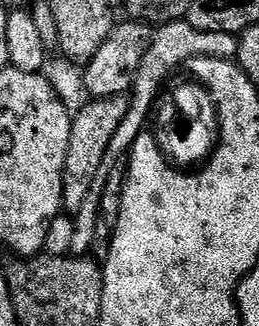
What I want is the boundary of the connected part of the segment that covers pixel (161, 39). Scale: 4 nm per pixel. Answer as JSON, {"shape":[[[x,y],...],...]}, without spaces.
{"shape":[[[187,19],[168,21],[166,25],[160,26],[154,32],[153,42],[147,55],[143,55],[143,63],[139,67],[137,78],[131,90],[127,119],[123,119],[119,131],[115,131],[115,139],[111,139],[111,147],[107,147],[107,155],[103,155],[103,167],[99,167],[99,175],[95,175],[95,183],[91,183],[91,195],[87,195],[83,207],[79,207],[79,211],[73,217],[74,235],[70,249],[72,256],[86,256],[90,252],[88,249],[96,243],[97,224],[101,221],[101,196],[104,195],[105,188],[109,185],[109,176],[112,175],[117,160],[121,156],[122,160],[132,150],[135,139],[139,139],[139,135],[145,130],[146,125],[150,124],[151,114],[162,96],[161,88],[164,87],[165,80],[177,68],[178,72],[186,63],[196,62],[202,57],[214,57],[228,61],[236,58],[236,55],[237,37],[234,34],[223,31],[199,31],[195,27],[191,27],[191,23]]]}

